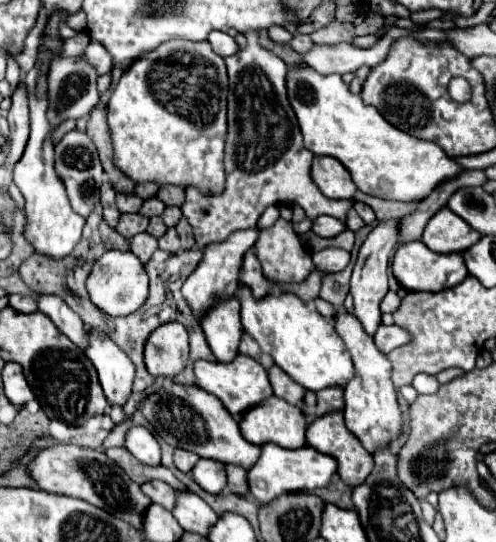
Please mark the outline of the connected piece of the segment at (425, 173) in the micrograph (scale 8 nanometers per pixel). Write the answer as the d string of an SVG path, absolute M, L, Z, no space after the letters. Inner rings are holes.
M312 67L302 69L290 69L288 71L288 99L290 105L298 117L302 135L304 135L304 147L310 149L314 155L330 155L336 157L352 175L354 185L372 197L380 199L394 199L394 201L422 201L426 199L440 183L458 177L464 169L448 157L442 147L438 147L432 141L416 139L394 125L390 125L376 107L366 107L360 99L360 95L352 95L348 85L340 79L340 75L320 75Z

